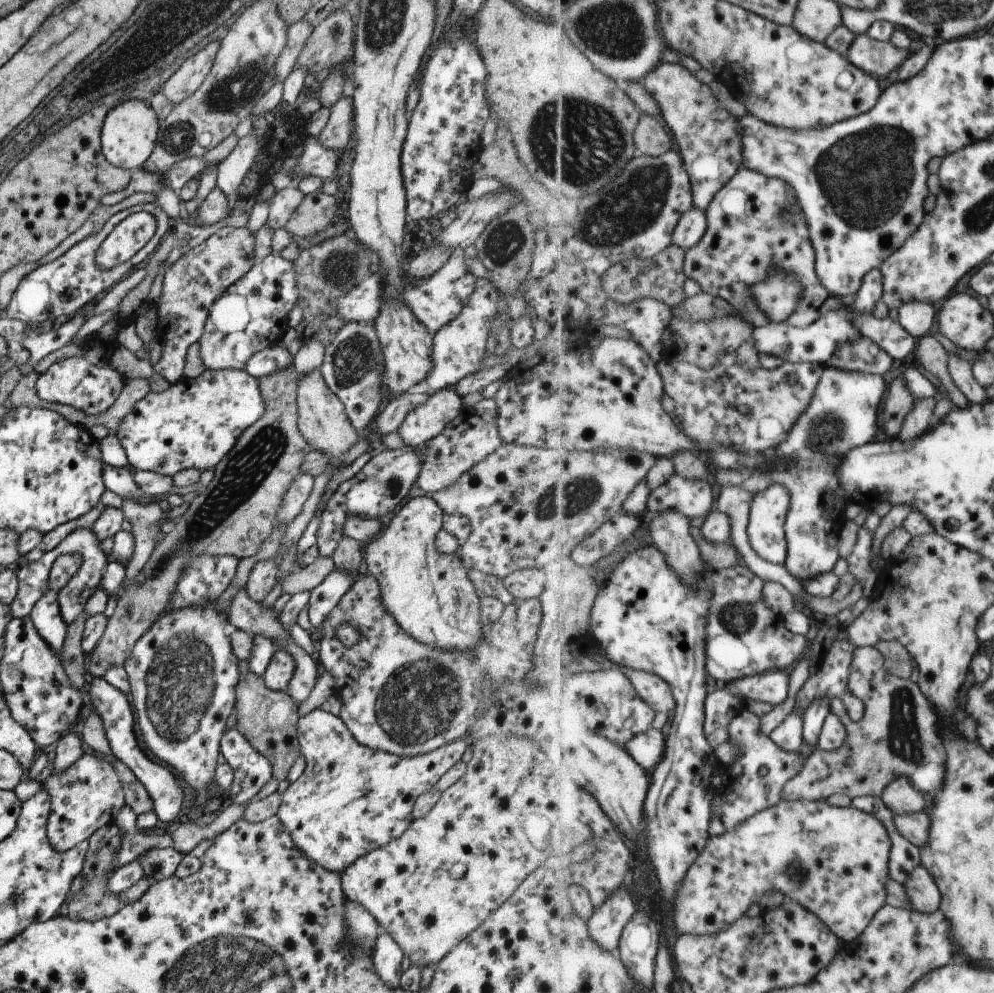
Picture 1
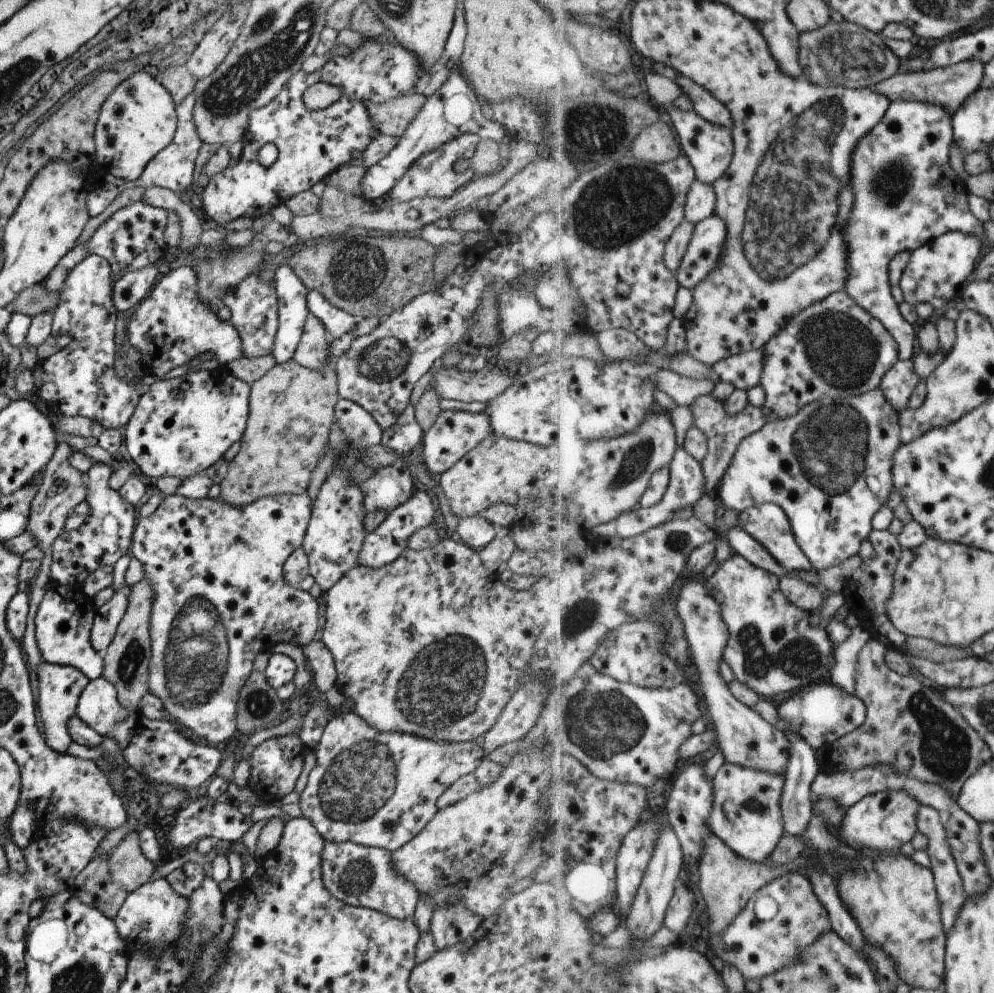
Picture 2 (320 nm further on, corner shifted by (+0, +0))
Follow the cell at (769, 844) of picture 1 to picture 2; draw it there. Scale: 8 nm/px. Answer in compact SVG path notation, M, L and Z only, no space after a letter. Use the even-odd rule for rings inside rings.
M895 789L872 794L848 808L846 820L838 834L839 840L853 848L893 851L912 842L919 832L918 813L921 803L909 791Z

